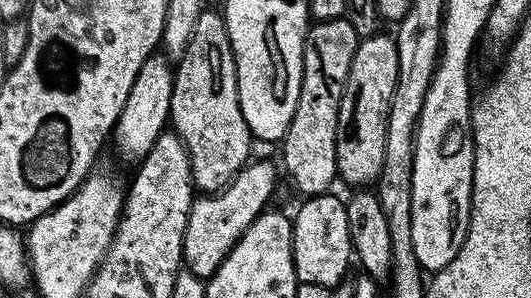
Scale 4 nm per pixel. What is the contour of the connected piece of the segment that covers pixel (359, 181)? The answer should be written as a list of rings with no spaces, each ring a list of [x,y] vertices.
[[[379,31],[373,37],[359,40],[342,92],[336,135],[338,177],[354,185],[350,187],[373,186],[380,175],[380,167],[384,167],[388,111],[392,107],[392,95],[396,91],[396,71],[399,68],[396,43],[389,32],[386,34],[385,31]]]

